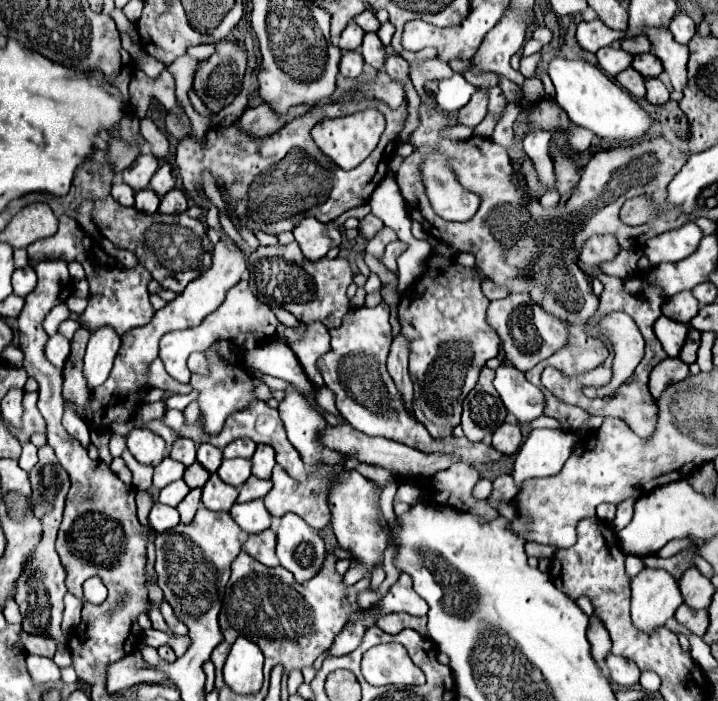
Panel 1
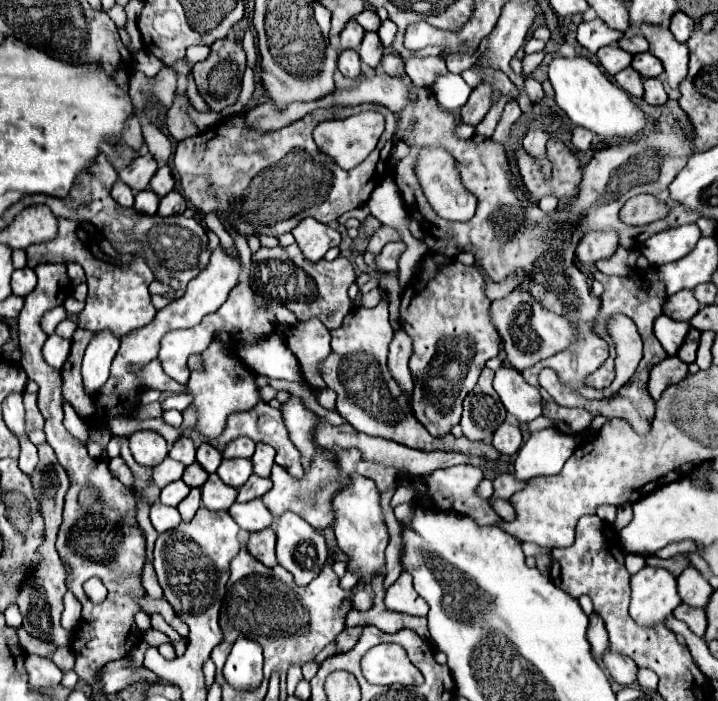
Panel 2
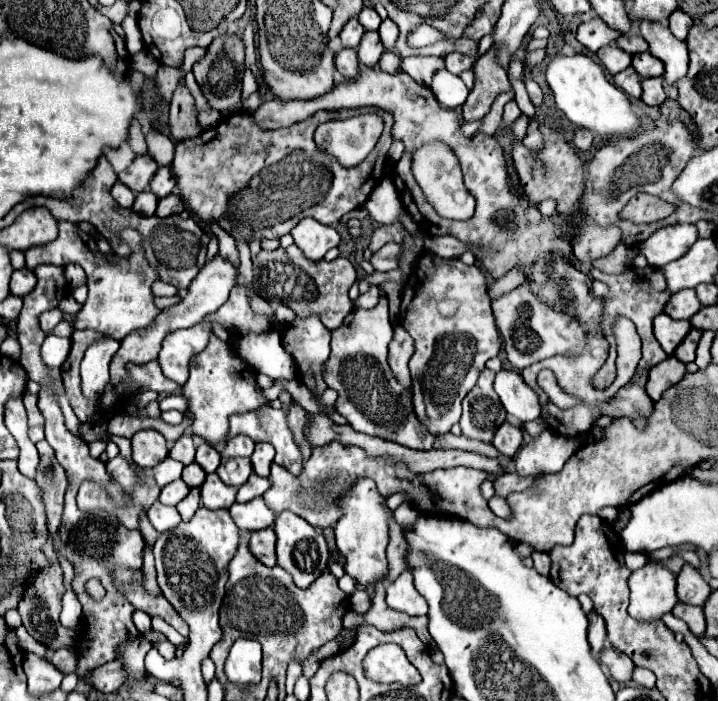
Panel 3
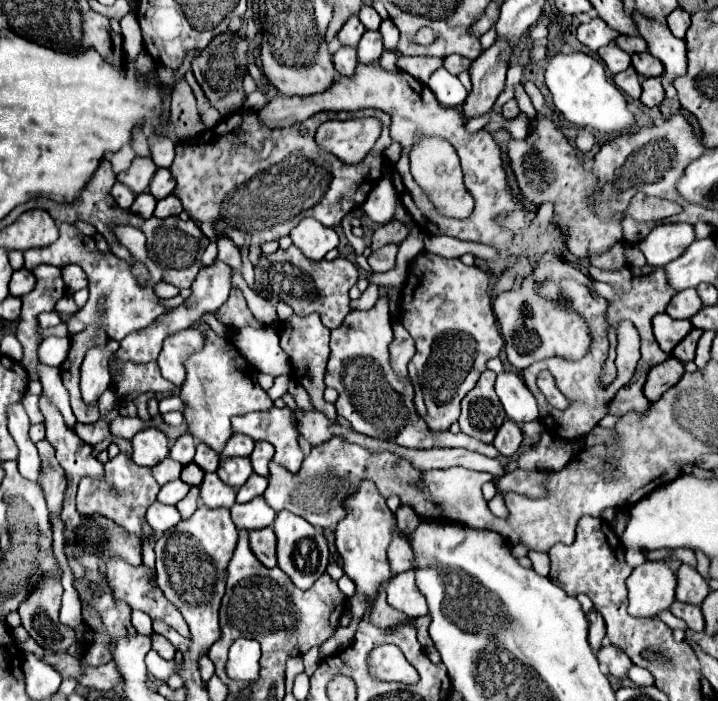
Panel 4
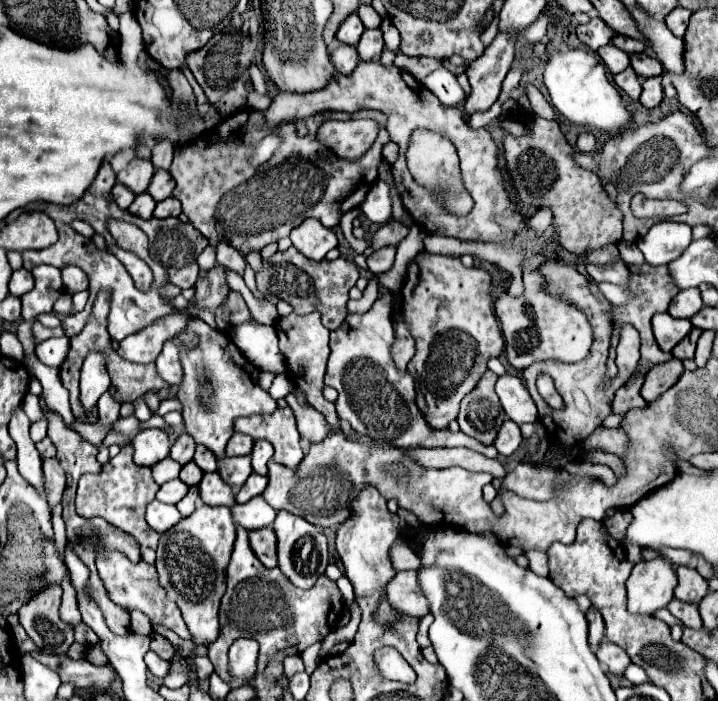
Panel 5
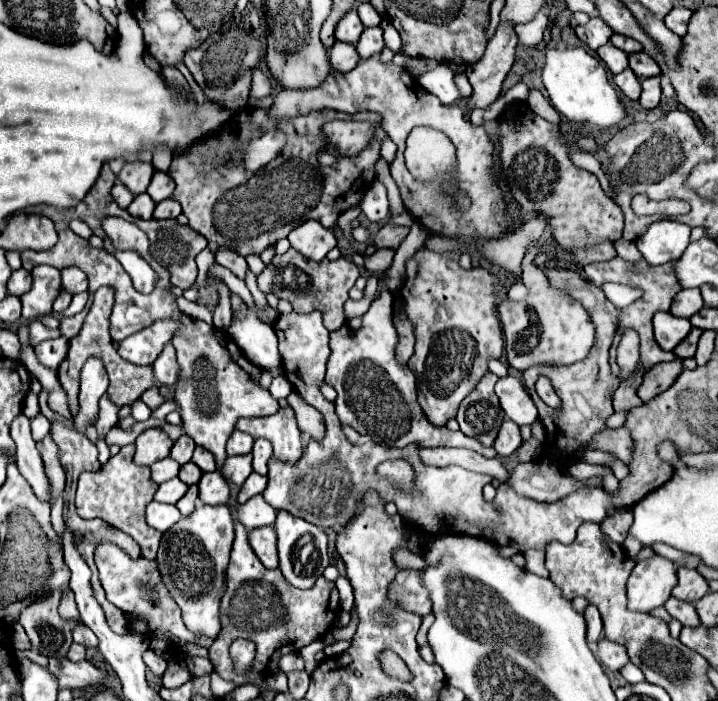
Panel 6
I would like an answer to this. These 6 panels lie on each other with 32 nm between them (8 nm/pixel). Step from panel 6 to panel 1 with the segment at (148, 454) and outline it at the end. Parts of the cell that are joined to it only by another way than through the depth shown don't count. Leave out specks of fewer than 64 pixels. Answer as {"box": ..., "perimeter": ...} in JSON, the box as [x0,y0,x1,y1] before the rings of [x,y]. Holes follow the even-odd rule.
{"box":[126,428,166,466],"perimeter":[[[134,428],[126,436],[126,446],[140,464],[156,466],[164,460],[164,452],[166,452],[164,440],[146,428]]]}

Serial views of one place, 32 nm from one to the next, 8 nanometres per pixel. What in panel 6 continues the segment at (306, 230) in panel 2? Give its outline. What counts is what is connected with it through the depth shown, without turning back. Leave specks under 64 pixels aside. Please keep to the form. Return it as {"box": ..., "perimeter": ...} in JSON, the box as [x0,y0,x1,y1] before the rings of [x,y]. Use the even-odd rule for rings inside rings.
{"box":[288,220,336,262],"perimeter":[[[306,220],[298,228],[294,228],[288,234],[288,240],[292,248],[296,248],[302,256],[320,262],[334,246],[336,246],[336,236],[332,230],[326,230],[322,224],[316,220]]]}

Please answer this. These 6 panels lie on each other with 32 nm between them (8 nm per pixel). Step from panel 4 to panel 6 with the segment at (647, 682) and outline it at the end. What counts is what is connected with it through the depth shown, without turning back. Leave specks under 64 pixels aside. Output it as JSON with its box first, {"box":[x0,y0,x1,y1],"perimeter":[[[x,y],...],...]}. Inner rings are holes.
{"box":[620,662,646,684],"perimeter":[[[632,662],[630,664],[626,664],[624,668],[622,668],[622,672],[620,672],[630,684],[638,684],[638,682],[644,682],[646,678],[644,678],[644,674],[640,672],[640,668],[636,668]]]}

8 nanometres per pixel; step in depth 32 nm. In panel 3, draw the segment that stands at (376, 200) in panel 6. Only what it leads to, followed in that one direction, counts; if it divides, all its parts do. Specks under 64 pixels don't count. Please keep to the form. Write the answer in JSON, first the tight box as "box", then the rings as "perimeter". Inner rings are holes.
{"box":[364,178,404,224],"perimeter":[[[384,178],[370,194],[370,198],[364,204],[370,212],[370,218],[378,224],[402,224],[400,216],[404,212],[402,200],[396,192],[396,186],[392,178]]]}

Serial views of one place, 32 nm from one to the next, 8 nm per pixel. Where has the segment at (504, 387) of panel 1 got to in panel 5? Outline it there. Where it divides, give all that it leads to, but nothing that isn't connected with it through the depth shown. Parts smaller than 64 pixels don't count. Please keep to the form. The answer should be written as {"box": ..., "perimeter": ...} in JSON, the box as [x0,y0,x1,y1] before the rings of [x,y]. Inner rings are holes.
{"box":[496,374,538,424],"perimeter":[[[514,374],[498,376],[496,394],[498,394],[502,408],[508,414],[508,418],[514,420],[516,424],[538,420],[536,404],[518,376],[514,376]]]}

